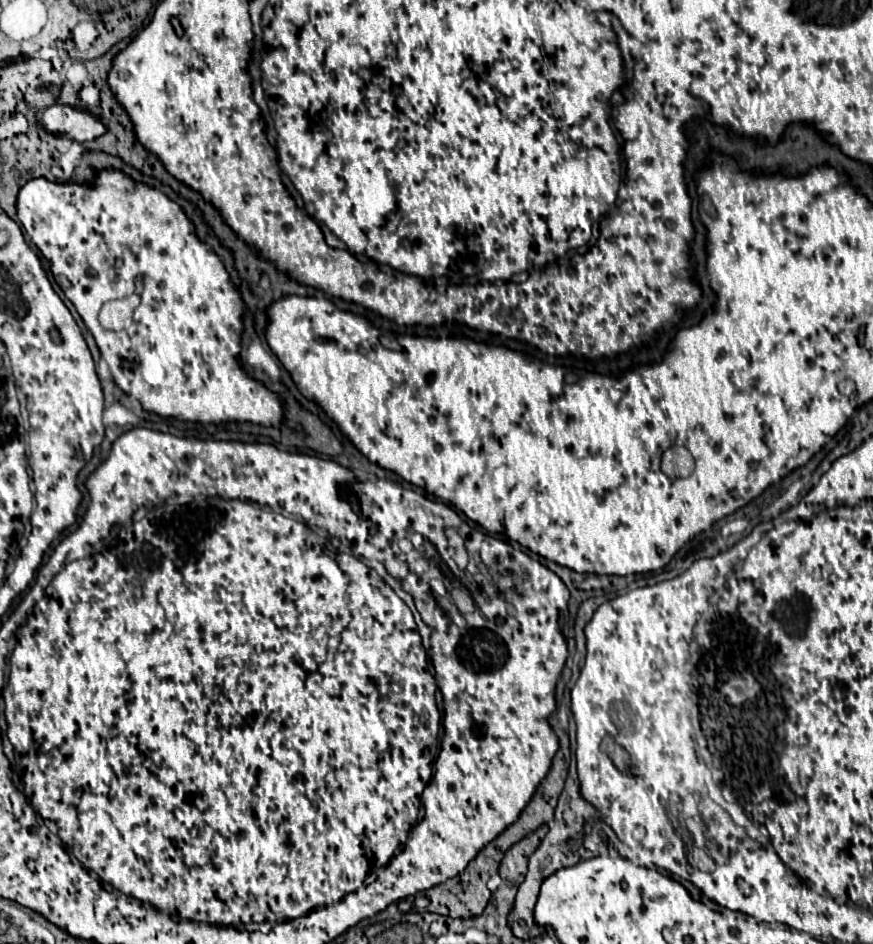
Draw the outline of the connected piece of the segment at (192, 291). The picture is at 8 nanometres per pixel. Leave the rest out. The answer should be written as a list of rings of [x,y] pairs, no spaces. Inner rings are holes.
[[[102,171],[96,177],[96,185],[88,187],[88,185],[76,185],[76,183],[50,183],[48,179],[40,177],[40,179],[32,179],[28,181],[18,195],[18,219],[24,225],[26,233],[30,235],[32,243],[40,249],[40,253],[50,261],[50,271],[54,273],[56,283],[60,285],[60,289],[64,291],[64,295],[76,305],[80,317],[84,319],[86,327],[90,329],[90,333],[94,335],[102,357],[106,359],[106,363],[110,365],[110,371],[114,375],[116,385],[128,393],[132,399],[136,399],[138,403],[142,403],[142,407],[146,411],[164,415],[164,417],[178,417],[184,421],[204,421],[204,423],[220,423],[220,421],[250,421],[250,423],[258,423],[258,425],[280,425],[282,421],[282,403],[278,399],[278,395],[270,393],[260,381],[252,379],[246,375],[246,371],[238,365],[236,357],[240,353],[240,335],[242,335],[242,315],[244,315],[244,307],[242,307],[242,297],[240,293],[234,289],[234,285],[228,279],[228,273],[224,269],[224,263],[220,261],[218,255],[212,253],[212,249],[202,243],[196,235],[194,235],[194,225],[186,219],[186,215],[180,211],[180,207],[170,201],[164,193],[150,189],[144,183],[136,183],[132,181],[128,175],[120,173],[120,171]],[[136,277],[142,277],[142,295],[140,295],[140,305],[134,309],[134,323],[124,329],[122,333],[118,331],[106,331],[100,323],[98,323],[98,311],[106,301],[112,299],[122,299],[134,293],[134,281]]]

